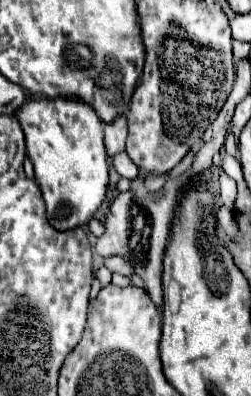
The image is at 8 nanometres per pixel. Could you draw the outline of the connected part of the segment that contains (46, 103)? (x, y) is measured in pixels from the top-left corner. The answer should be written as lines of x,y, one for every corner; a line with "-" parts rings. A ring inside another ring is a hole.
41,99
25,103
17,113
25,133
29,159
35,165
35,181
41,187
47,221
55,229
85,227
105,199
109,185
109,157
103,143
103,123
83,101

